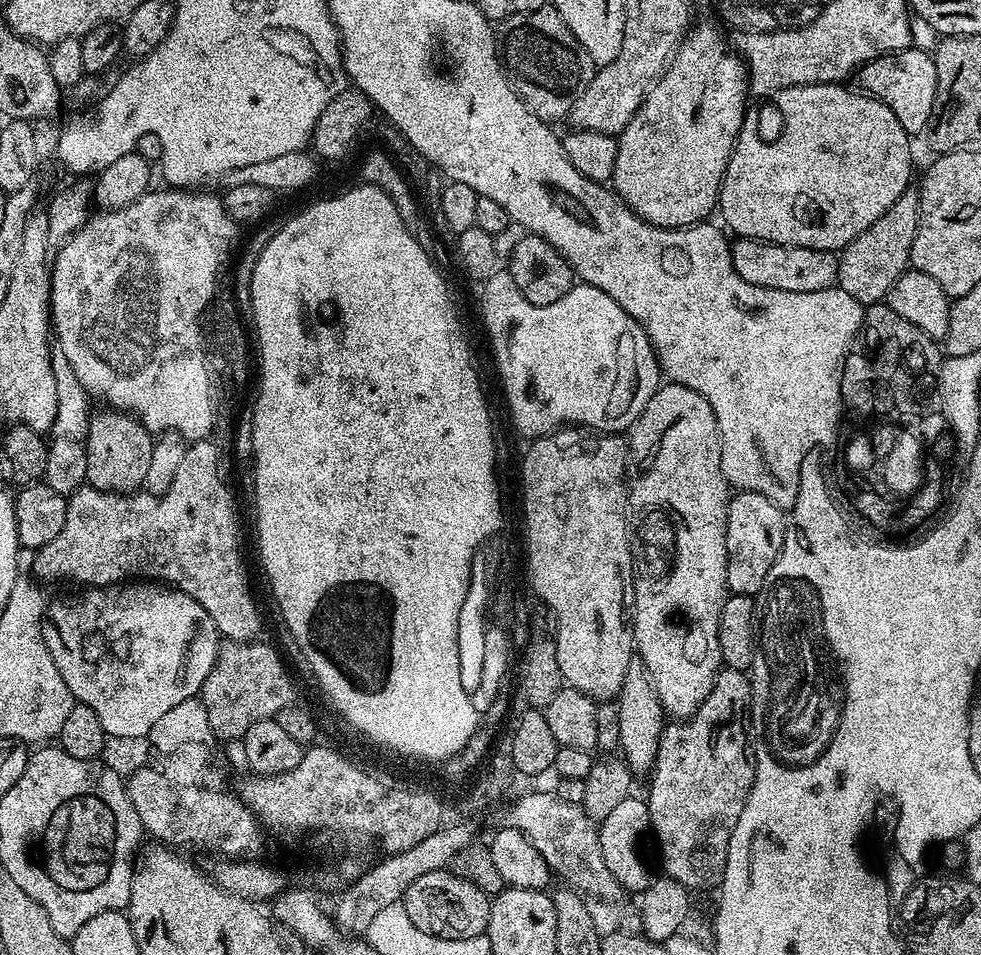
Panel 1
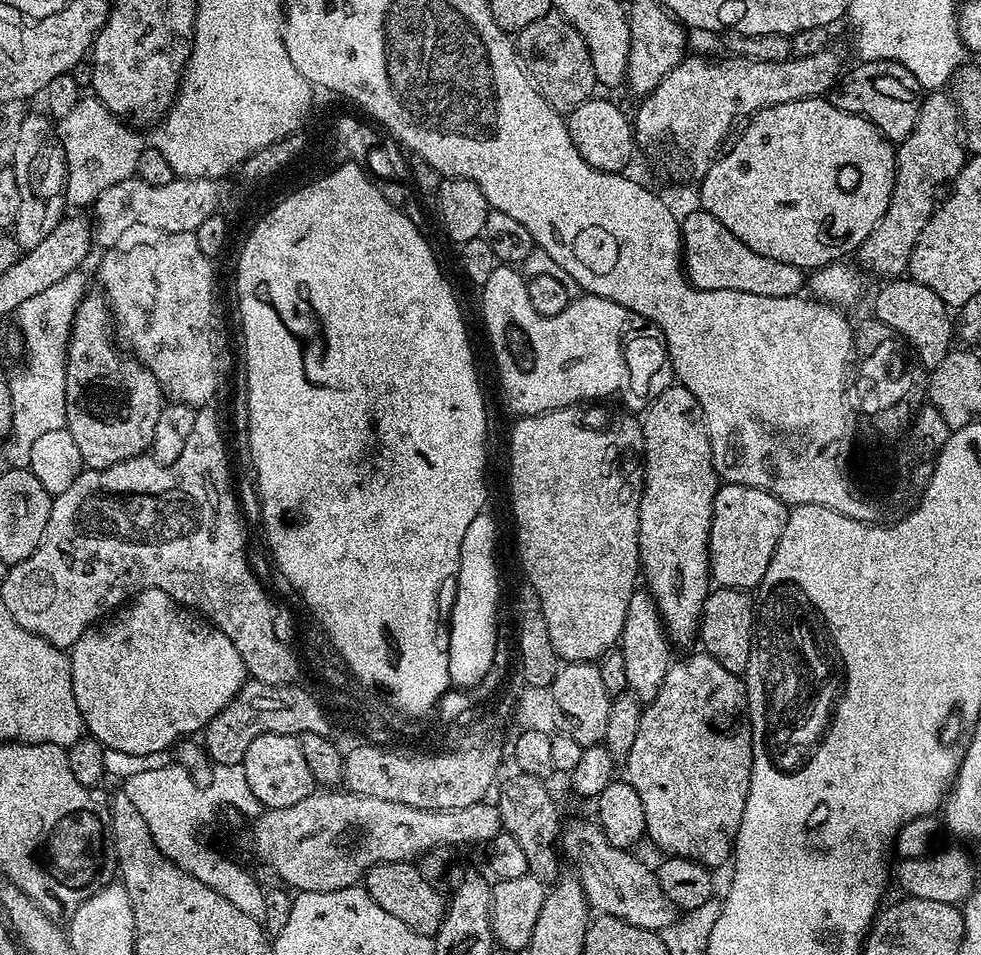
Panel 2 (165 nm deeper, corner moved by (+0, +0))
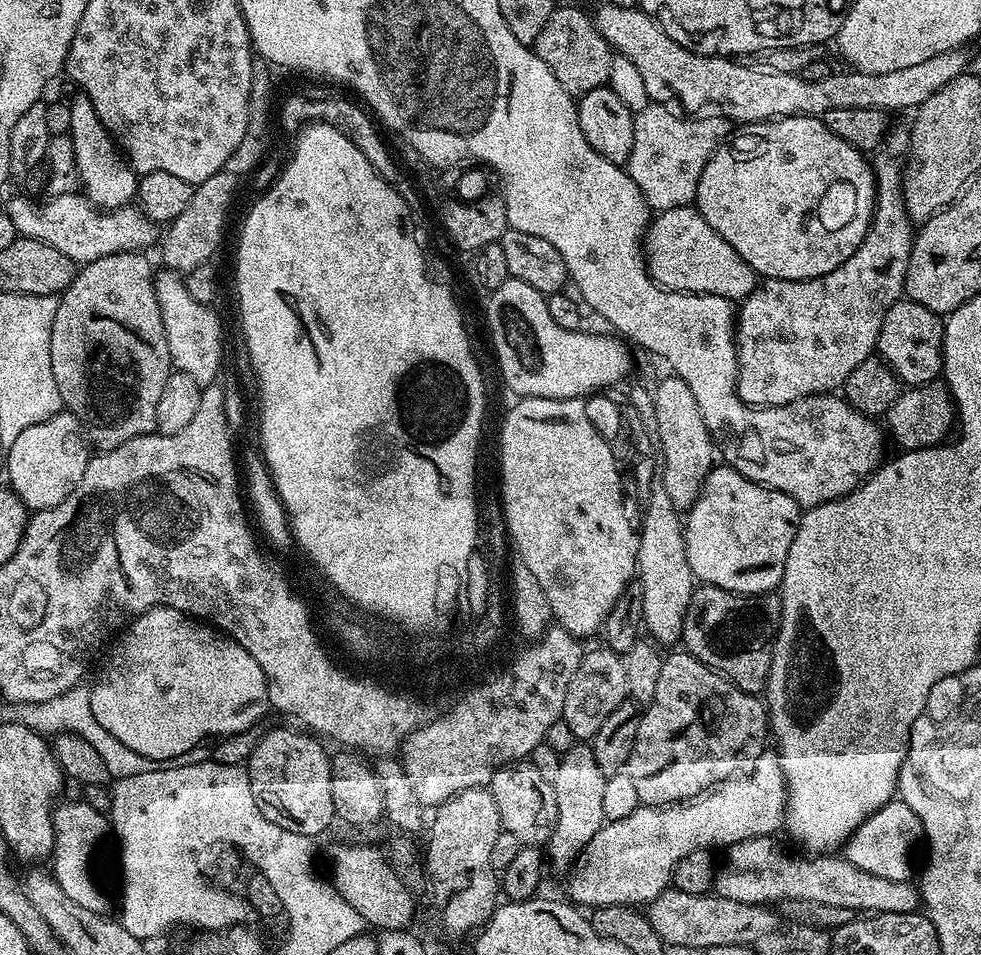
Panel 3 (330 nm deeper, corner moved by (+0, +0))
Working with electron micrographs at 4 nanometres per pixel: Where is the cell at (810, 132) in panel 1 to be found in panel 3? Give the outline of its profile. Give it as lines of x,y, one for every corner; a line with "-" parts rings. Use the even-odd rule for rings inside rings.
784,116
781,120
739,125
716,147
702,178
698,178
694,207
742,254
757,277
809,280
838,270
866,238
876,208
876,174
869,157
850,142
842,142
838,134
830,134
821,117

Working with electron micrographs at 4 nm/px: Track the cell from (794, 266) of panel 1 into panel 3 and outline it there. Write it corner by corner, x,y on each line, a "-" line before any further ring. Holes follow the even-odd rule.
695,207
666,210
651,217
642,245
644,264
654,283
669,292
691,292
697,296
721,296
742,302
756,289
756,271
702,218

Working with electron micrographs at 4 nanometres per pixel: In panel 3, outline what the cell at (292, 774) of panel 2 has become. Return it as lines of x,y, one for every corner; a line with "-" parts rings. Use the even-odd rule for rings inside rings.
276,728
265,736
261,735
252,747
246,769
258,810
262,810
270,822
282,826
287,832
316,838
319,832
334,824
336,815
330,798
332,762
315,735
292,728

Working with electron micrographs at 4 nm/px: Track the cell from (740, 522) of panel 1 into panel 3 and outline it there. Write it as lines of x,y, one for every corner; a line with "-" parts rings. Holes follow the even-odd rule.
713,467
683,521
686,558
693,577
701,585
713,584
715,588
739,592
741,596
758,596
779,589
780,579
786,570
786,554
790,554
790,542
794,542
801,515
800,504
794,502
794,498
758,482
750,482
750,478
738,474
738,470
733,468

